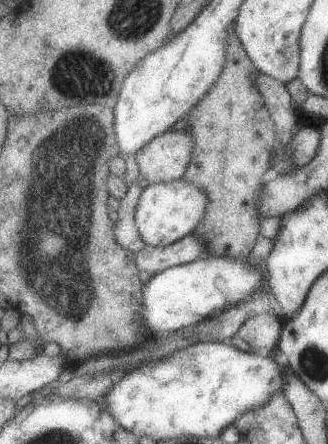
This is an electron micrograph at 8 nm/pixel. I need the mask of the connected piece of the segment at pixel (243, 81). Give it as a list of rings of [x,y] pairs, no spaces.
[[[236,25],[229,31],[229,51],[223,75],[217,81],[217,89],[209,91],[209,97],[201,101],[195,111],[193,135],[197,137],[197,153],[193,153],[193,165],[187,179],[205,185],[213,193],[213,209],[201,221],[196,232],[207,237],[211,257],[237,257],[247,259],[261,235],[261,207],[259,195],[265,187],[263,175],[273,165],[277,148],[277,129],[263,93],[256,89],[255,77],[259,69],[241,44]]]

